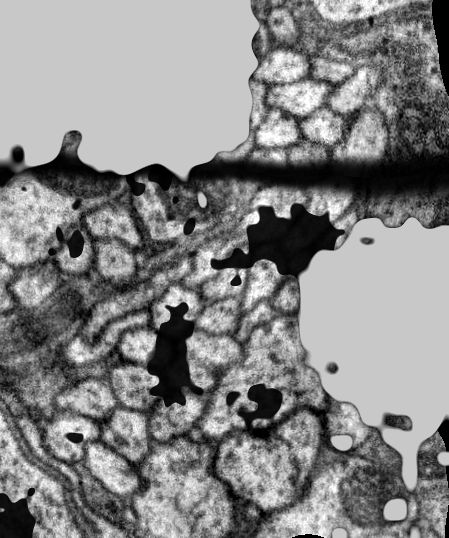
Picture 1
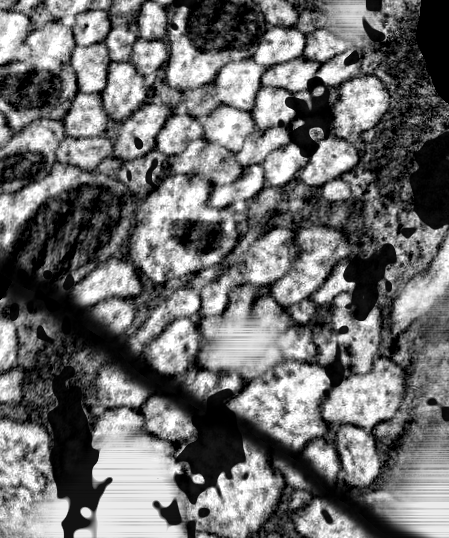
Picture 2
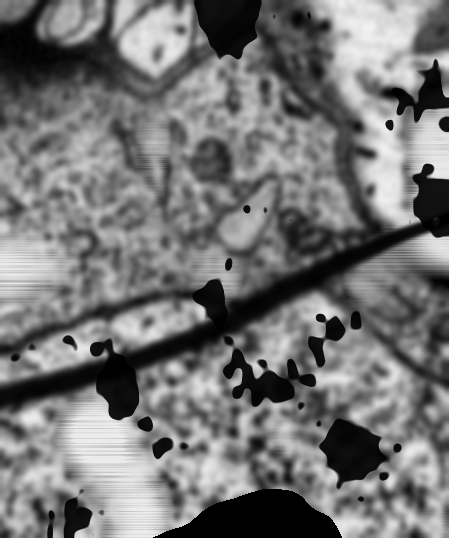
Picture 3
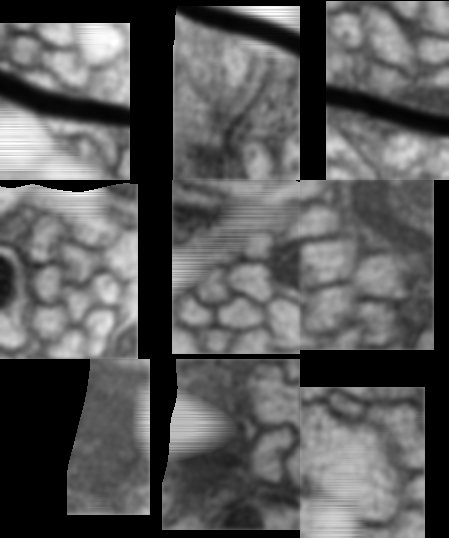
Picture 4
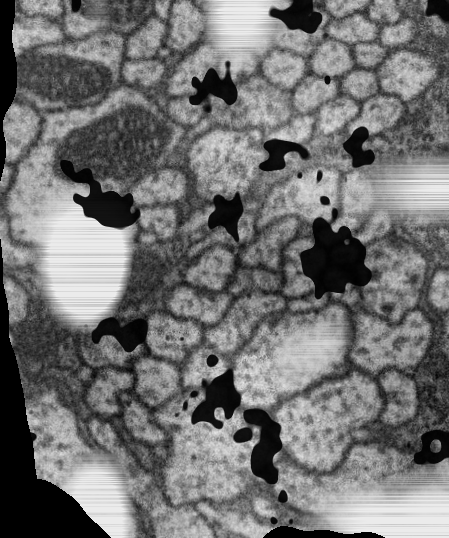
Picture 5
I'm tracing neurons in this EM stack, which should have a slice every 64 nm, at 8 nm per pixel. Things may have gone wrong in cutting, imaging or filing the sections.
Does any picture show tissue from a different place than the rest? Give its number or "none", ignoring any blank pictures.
3

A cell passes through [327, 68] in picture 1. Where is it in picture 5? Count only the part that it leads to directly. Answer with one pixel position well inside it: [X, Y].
[384, 10]

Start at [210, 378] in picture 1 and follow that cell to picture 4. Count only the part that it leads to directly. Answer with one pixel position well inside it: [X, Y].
[415, 452]

